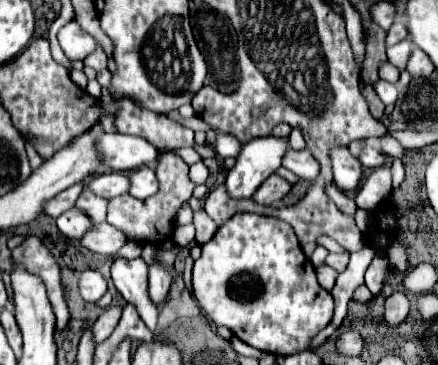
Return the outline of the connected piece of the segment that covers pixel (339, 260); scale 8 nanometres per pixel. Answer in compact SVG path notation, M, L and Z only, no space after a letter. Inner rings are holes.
M345 252L345 254L329 254L325 262L327 262L331 268L335 268L337 272L343 272L343 270L347 268L347 260L349 260L349 254Z

